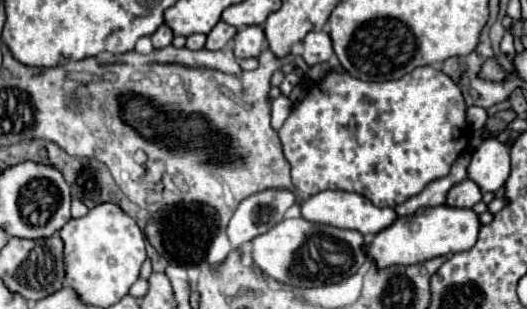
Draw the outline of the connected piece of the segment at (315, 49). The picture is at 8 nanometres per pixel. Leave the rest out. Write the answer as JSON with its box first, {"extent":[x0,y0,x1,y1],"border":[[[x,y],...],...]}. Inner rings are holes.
{"extent":[302,30,334,66],"border":[[[324,30],[306,34],[306,38],[304,38],[302,42],[304,42],[304,54],[302,54],[302,58],[306,60],[308,66],[314,66],[314,64],[326,62],[326,60],[334,54],[330,34],[324,32]]]}

